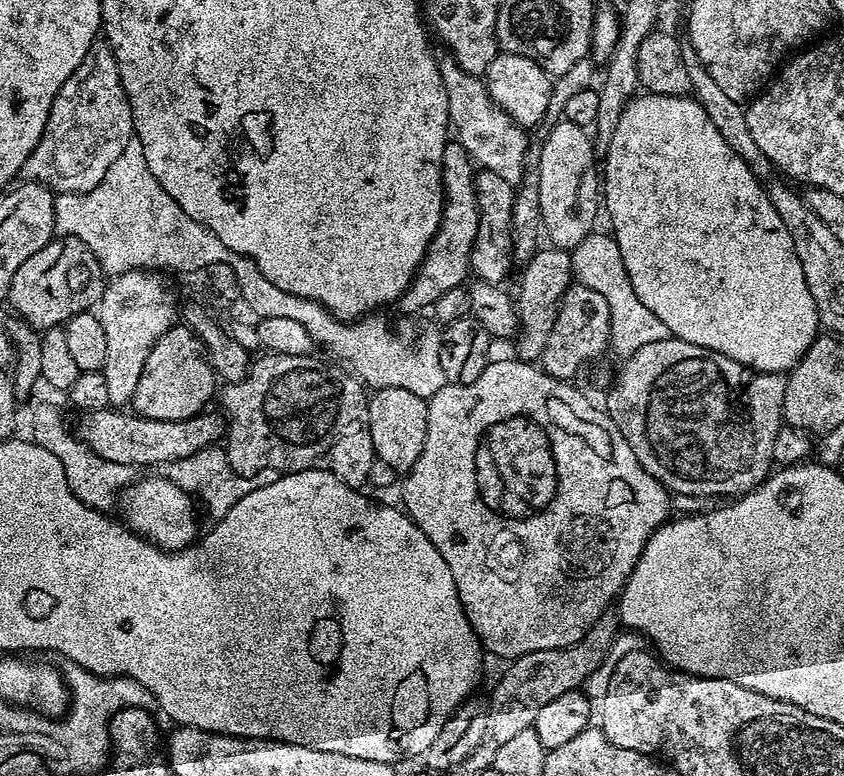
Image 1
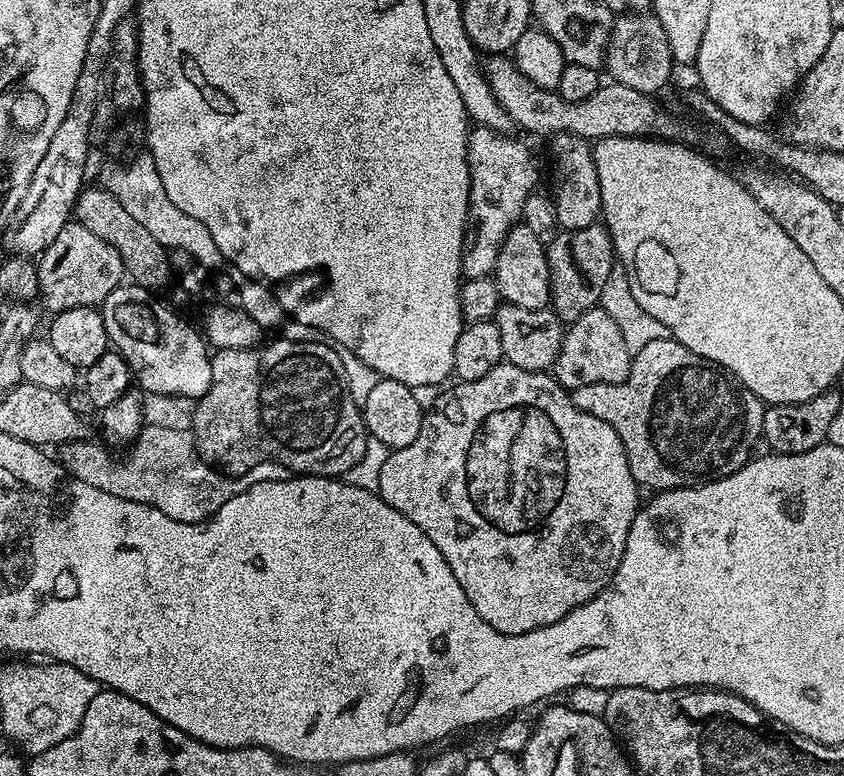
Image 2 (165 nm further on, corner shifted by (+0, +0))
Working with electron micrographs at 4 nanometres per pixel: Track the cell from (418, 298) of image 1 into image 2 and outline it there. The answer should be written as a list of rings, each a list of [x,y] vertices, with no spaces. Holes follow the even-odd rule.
[[[473,127],[468,133],[468,169],[470,170],[470,223],[464,234],[464,256],[460,260],[467,278],[492,276],[496,270],[502,242],[512,225],[521,219],[523,204],[536,184],[536,160],[520,140],[492,128]]]

